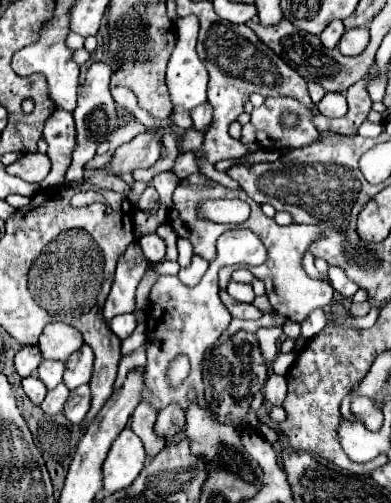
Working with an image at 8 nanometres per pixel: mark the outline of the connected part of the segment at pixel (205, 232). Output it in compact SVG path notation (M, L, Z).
M193 174L187 178L187 184L179 184L175 194L173 194L173 208L169 212L169 224L175 228L175 232L181 236L181 238L187 238L191 244L193 244L193 250L197 256L205 258L207 262L213 260L215 256L215 240L225 232L229 230L231 226L229 224L215 224L211 220L203 220L197 216L197 206L203 202L203 200L213 200L213 198L241 198L247 202L247 196L243 190L229 190L221 184L215 184L215 186L207 186L207 178L203 174Z

